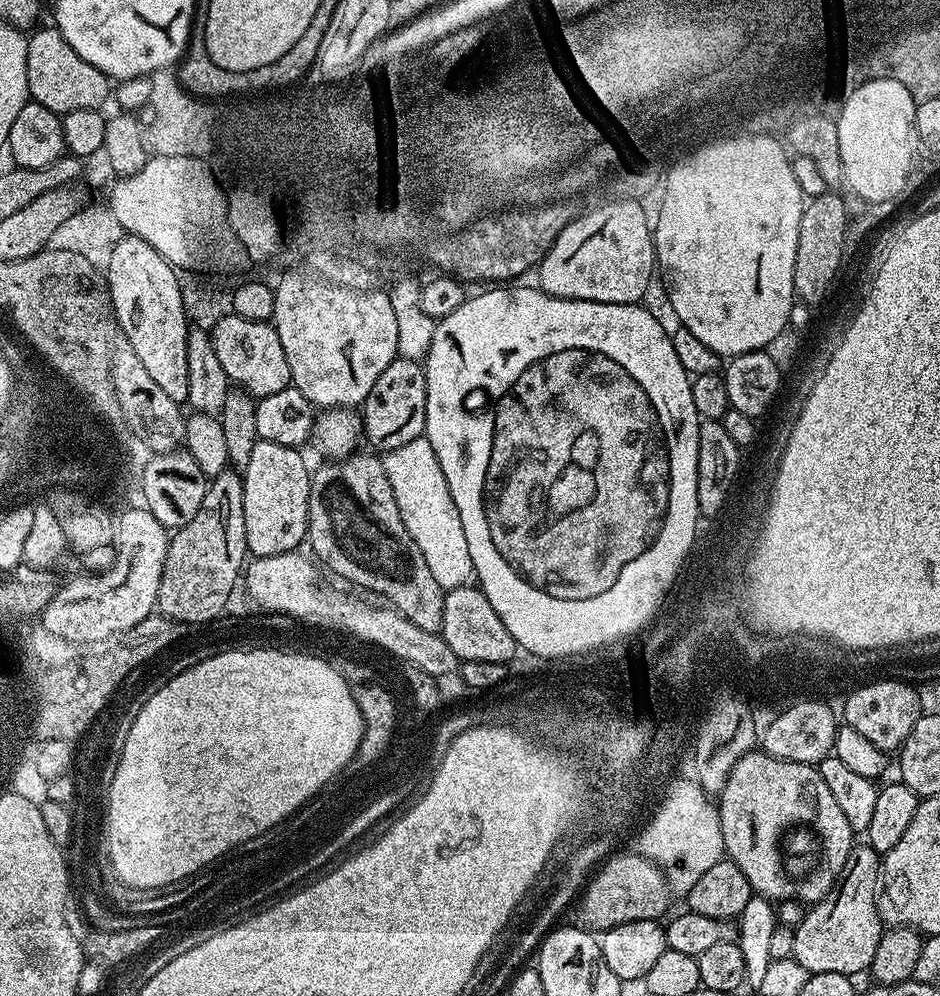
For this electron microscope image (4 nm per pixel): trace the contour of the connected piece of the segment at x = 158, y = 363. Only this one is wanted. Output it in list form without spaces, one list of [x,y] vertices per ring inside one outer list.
[[[124,234],[117,246],[114,247],[114,252],[111,255],[110,266],[106,271],[106,279],[108,282],[108,293],[112,299],[112,315],[115,316],[119,331],[126,334],[126,338],[130,338],[130,346],[134,346],[134,351],[137,352],[139,360],[143,363],[144,369],[150,373],[152,381],[162,389],[170,398],[174,398],[174,402],[178,405],[183,405],[188,398],[190,390],[190,374],[186,370],[186,342],[188,341],[188,329],[190,321],[183,306],[183,290],[182,280],[179,280],[177,269],[173,268],[168,263],[166,258],[162,258],[162,254],[158,254],[158,250],[154,250],[154,246],[150,246],[150,242],[146,242],[137,236]]]

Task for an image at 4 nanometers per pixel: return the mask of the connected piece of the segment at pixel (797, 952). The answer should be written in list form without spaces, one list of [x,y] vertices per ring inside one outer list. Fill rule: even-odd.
[[[867,846],[853,847],[836,887],[823,900],[819,900],[818,903],[807,909],[804,914],[804,921],[794,929],[792,959],[799,962],[810,974],[821,972],[822,974],[842,974],[843,976],[855,977],[856,972],[867,973],[874,962],[874,950],[878,950],[880,936],[886,930],[886,925],[880,918],[878,903],[878,889],[881,884],[881,853],[875,852],[873,848]]]

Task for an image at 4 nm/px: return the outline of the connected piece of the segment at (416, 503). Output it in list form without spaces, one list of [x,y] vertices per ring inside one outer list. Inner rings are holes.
[[[426,436],[414,439],[396,450],[383,455],[386,478],[390,478],[390,490],[394,490],[394,502],[398,502],[398,514],[402,514],[402,522],[406,530],[410,530],[410,538],[422,550],[422,558],[426,558],[426,566],[430,566],[430,574],[434,574],[434,582],[446,590],[460,588],[473,579],[474,573],[470,562],[470,546],[466,546],[466,530],[462,530],[462,518],[458,514],[458,506],[454,506],[454,498],[450,498],[450,486],[446,486],[446,474],[442,474],[442,466],[438,462],[434,448]]]

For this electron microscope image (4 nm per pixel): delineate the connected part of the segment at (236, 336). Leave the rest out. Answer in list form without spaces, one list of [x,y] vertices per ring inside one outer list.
[[[229,314],[210,328],[210,335],[214,354],[218,362],[222,362],[222,370],[226,370],[229,381],[235,387],[261,398],[278,394],[291,385],[290,362],[286,362],[286,350],[282,350],[282,338],[278,338],[275,324],[267,320],[254,322]]]

